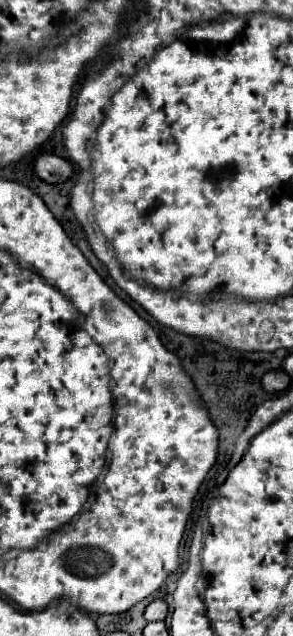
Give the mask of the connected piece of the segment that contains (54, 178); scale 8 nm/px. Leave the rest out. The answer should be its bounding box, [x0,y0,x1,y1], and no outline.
[33,155,73,183]

